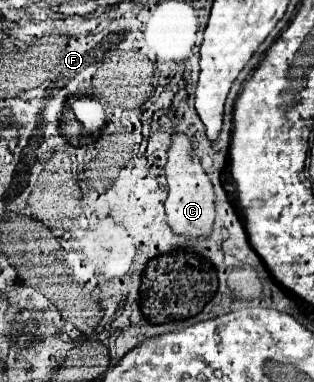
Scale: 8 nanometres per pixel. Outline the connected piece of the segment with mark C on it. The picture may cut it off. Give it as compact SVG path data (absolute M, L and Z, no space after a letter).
M184 132L172 134L172 142L168 148L168 162L164 166L166 182L168 182L168 198L166 198L166 214L168 224L178 234L190 236L208 236L214 224L214 190L208 174L200 164L196 150L192 148L190 138Z

